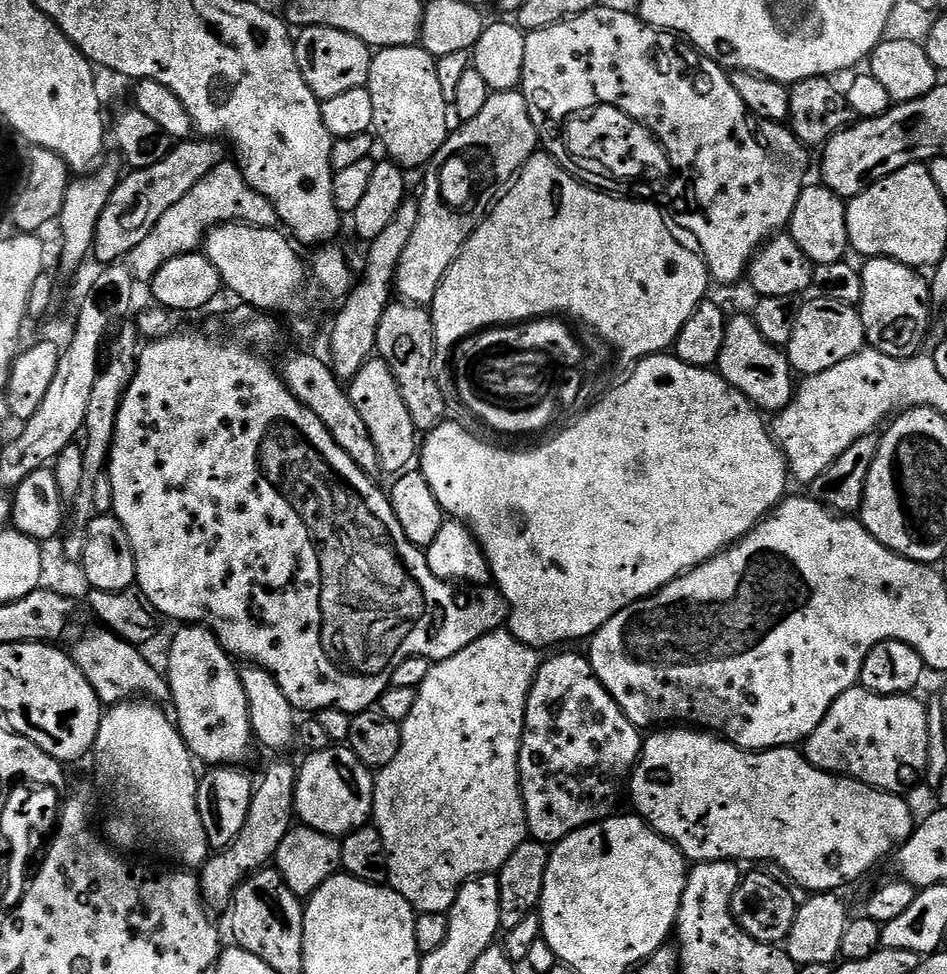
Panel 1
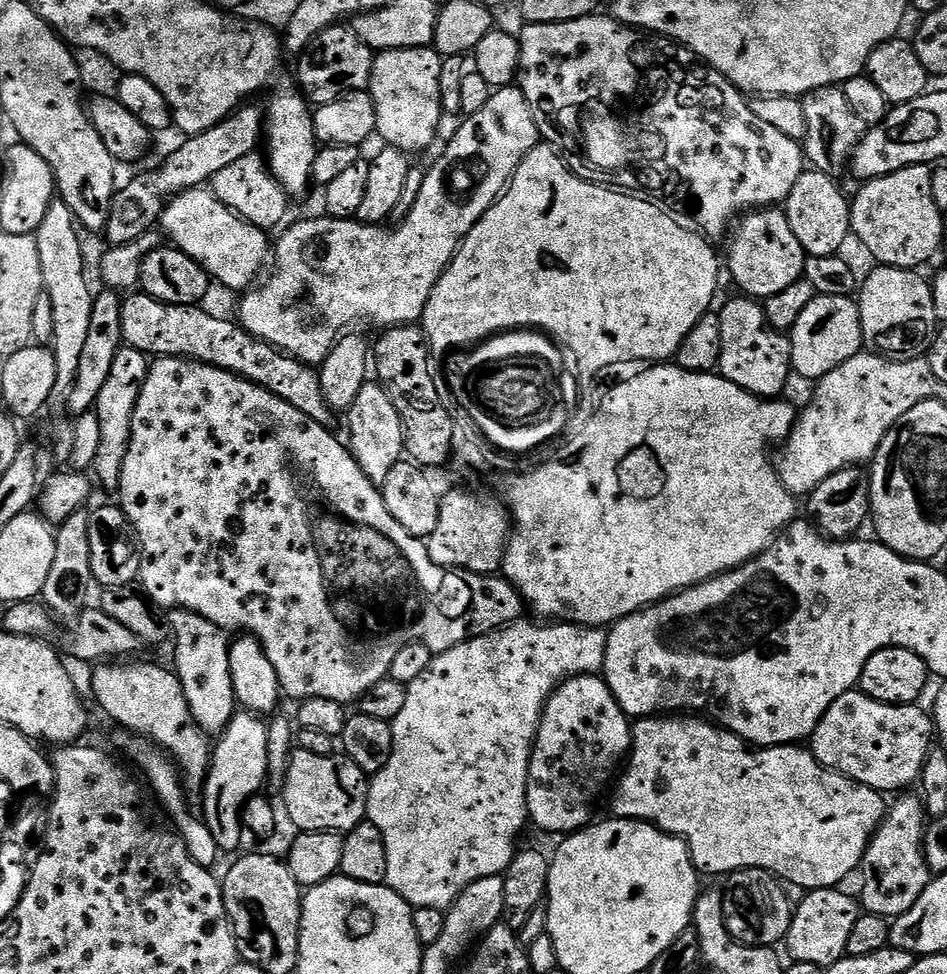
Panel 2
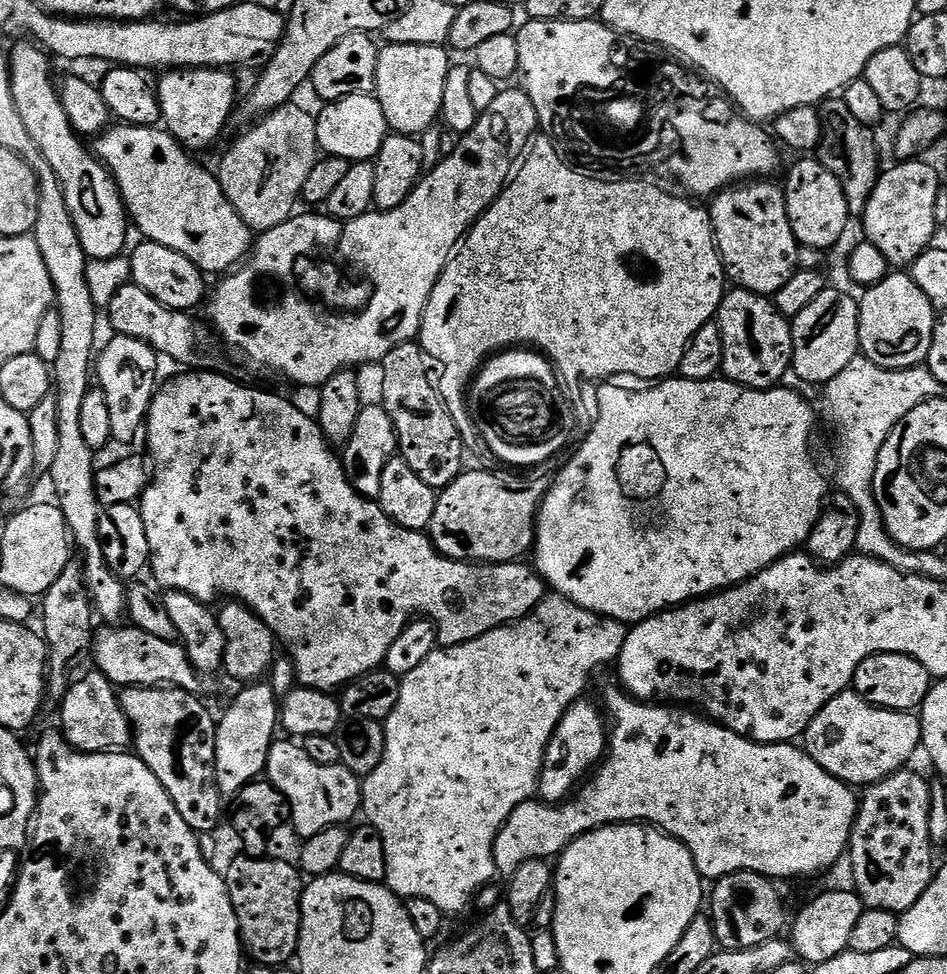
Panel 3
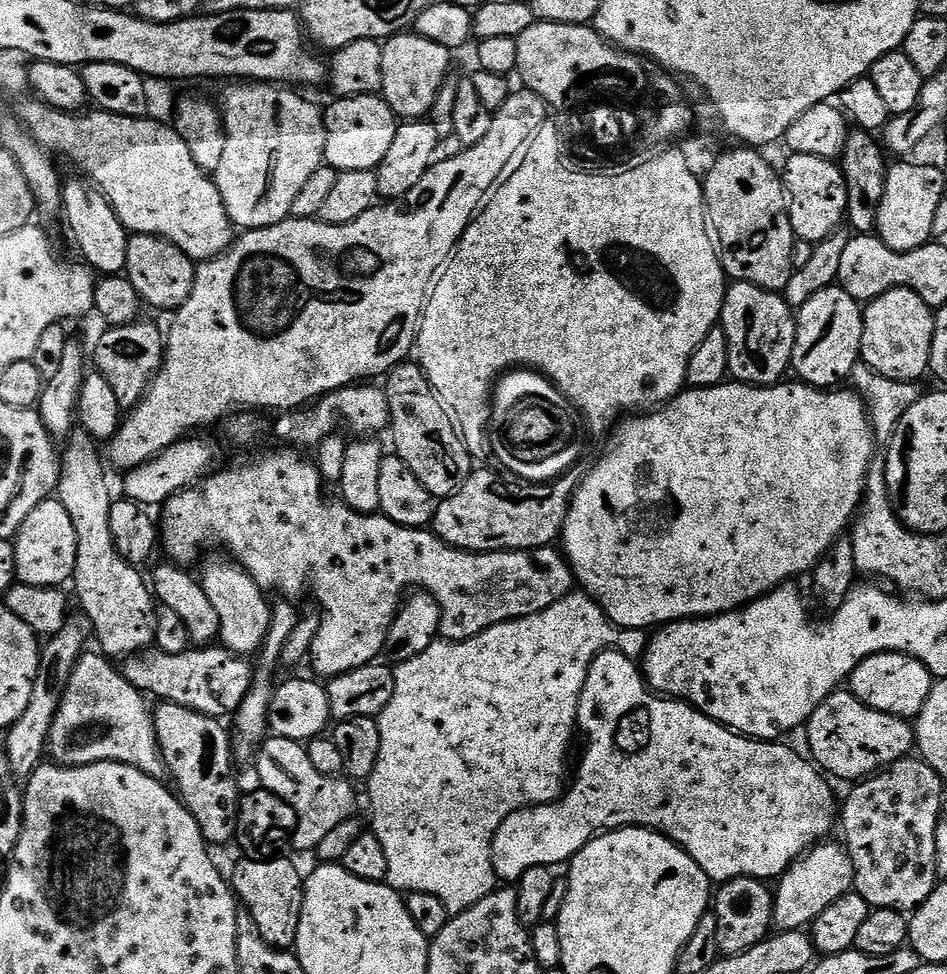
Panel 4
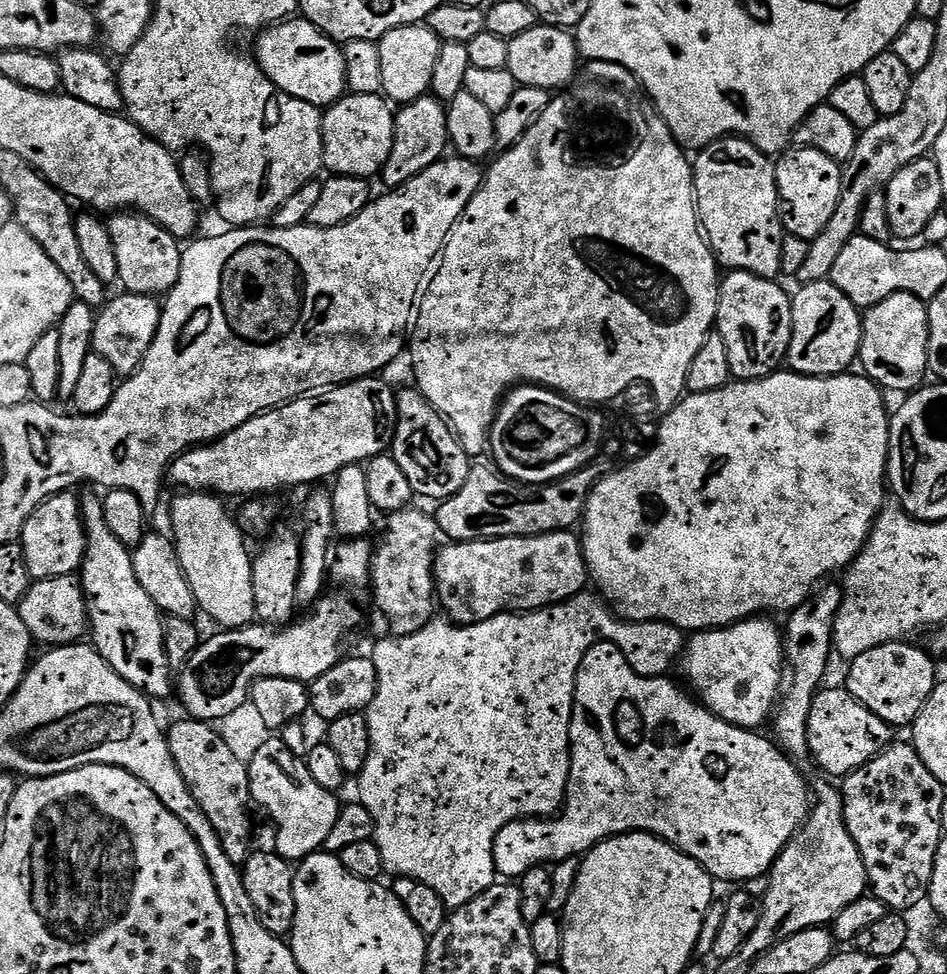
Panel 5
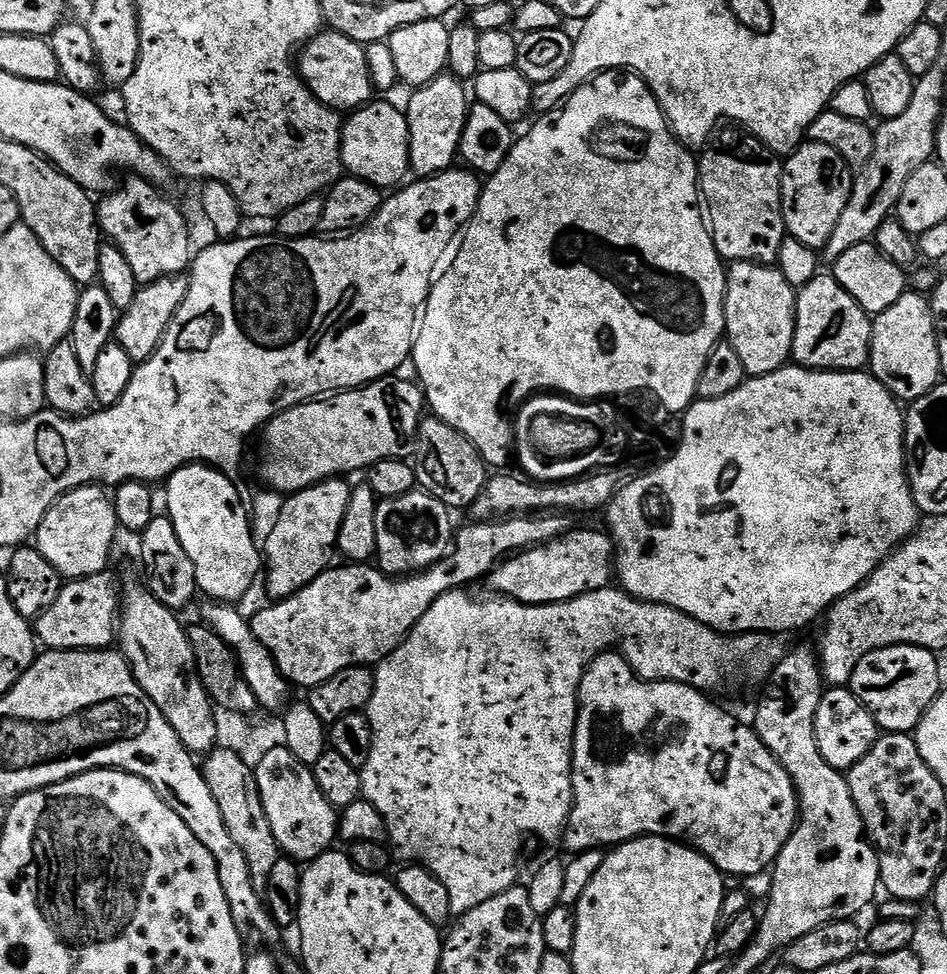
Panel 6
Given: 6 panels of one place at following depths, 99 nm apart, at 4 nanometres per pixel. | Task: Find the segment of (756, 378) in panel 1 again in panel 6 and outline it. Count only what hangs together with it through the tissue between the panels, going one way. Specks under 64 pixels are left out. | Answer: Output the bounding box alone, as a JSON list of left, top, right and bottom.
[724,263,797,377]

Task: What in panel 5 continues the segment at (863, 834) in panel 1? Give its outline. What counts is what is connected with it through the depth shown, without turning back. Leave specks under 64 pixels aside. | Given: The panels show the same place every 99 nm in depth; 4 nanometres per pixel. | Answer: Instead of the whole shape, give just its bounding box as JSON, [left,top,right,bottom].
[495,642,814,881]

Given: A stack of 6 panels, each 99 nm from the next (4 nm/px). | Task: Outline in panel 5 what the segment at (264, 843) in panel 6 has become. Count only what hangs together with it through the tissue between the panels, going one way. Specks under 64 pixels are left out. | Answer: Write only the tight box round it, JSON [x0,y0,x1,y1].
[167,718,254,866]

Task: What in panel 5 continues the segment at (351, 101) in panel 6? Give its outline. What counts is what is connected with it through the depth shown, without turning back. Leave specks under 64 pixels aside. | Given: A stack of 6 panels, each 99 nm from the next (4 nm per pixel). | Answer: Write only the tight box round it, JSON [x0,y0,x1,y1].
[255,18,349,110]

